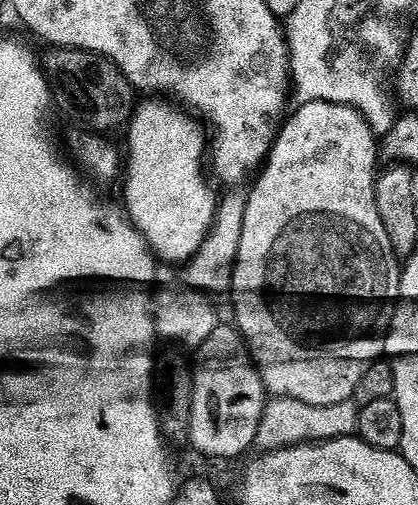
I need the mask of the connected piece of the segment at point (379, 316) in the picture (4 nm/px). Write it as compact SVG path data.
M302 101L296 108L282 120L268 158L256 174L257 182L243 202L243 227L239 231L239 251L233 264L231 298L233 313L237 316L236 328L245 338L266 390L274 397L290 397L312 405L334 405L352 398L359 375L382 356L382 342L398 301L402 266L393 254L391 239L387 239L387 231L383 231L383 219L379 219L379 207L375 205L373 182L379 172L379 141L366 114L350 105L336 105L330 101Z

